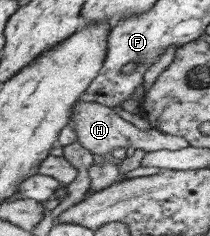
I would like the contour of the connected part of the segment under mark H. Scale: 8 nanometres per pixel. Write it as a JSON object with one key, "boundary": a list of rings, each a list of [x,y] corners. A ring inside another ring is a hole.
{"boundary":[[[77,102],[69,116],[69,123],[74,124],[76,142],[93,155],[109,154],[115,148],[133,148],[133,150],[153,152],[153,150],[179,150],[188,145],[179,135],[164,134],[153,128],[138,130],[133,124],[119,117],[111,108],[96,103]]]}

